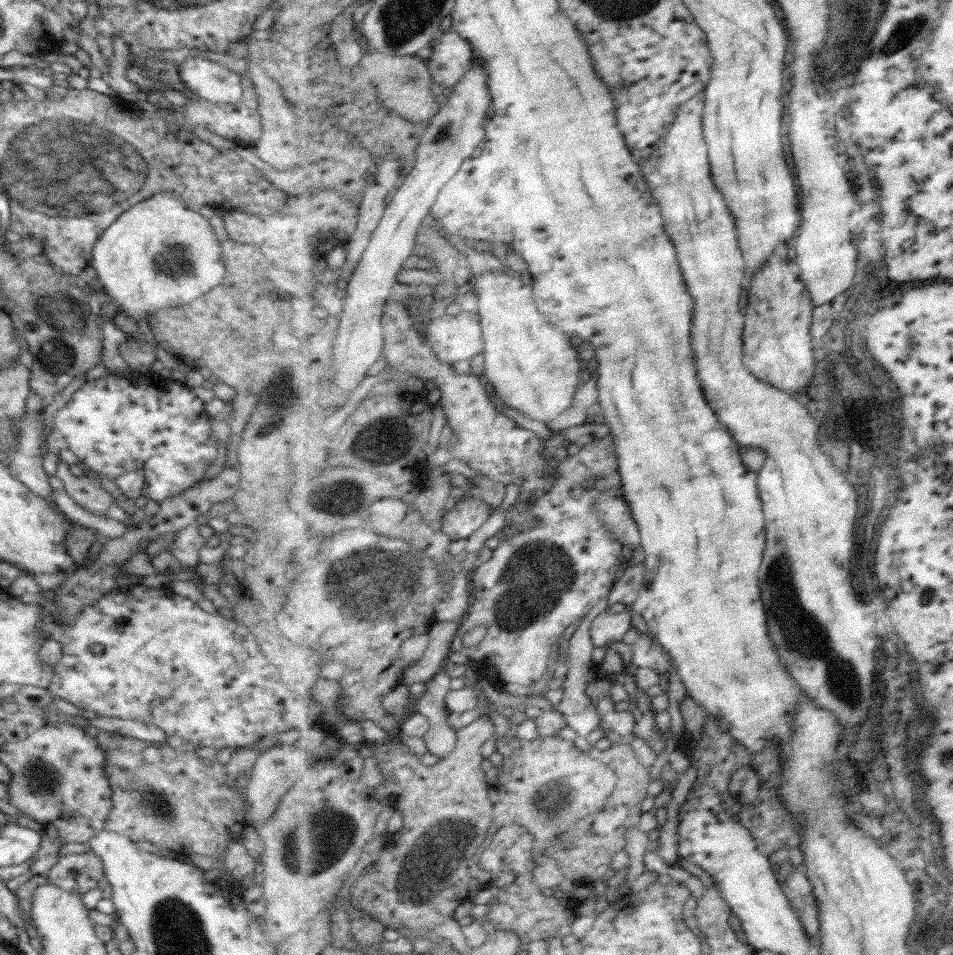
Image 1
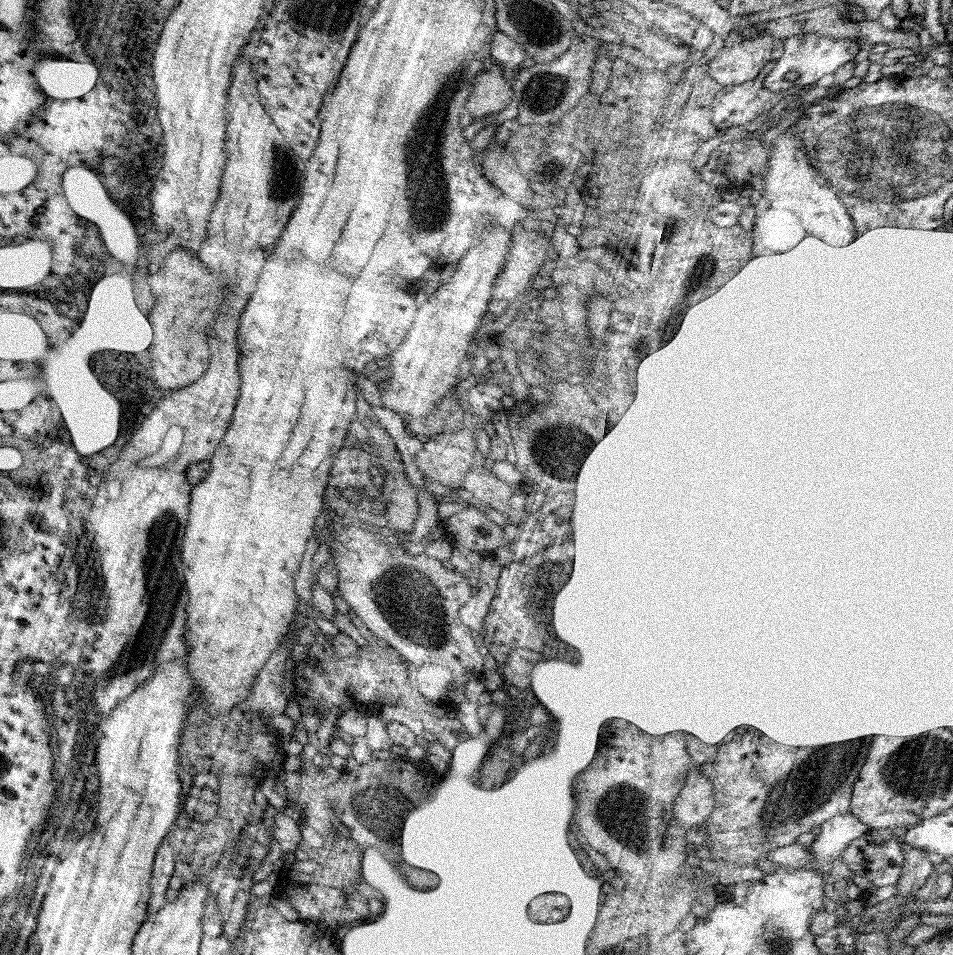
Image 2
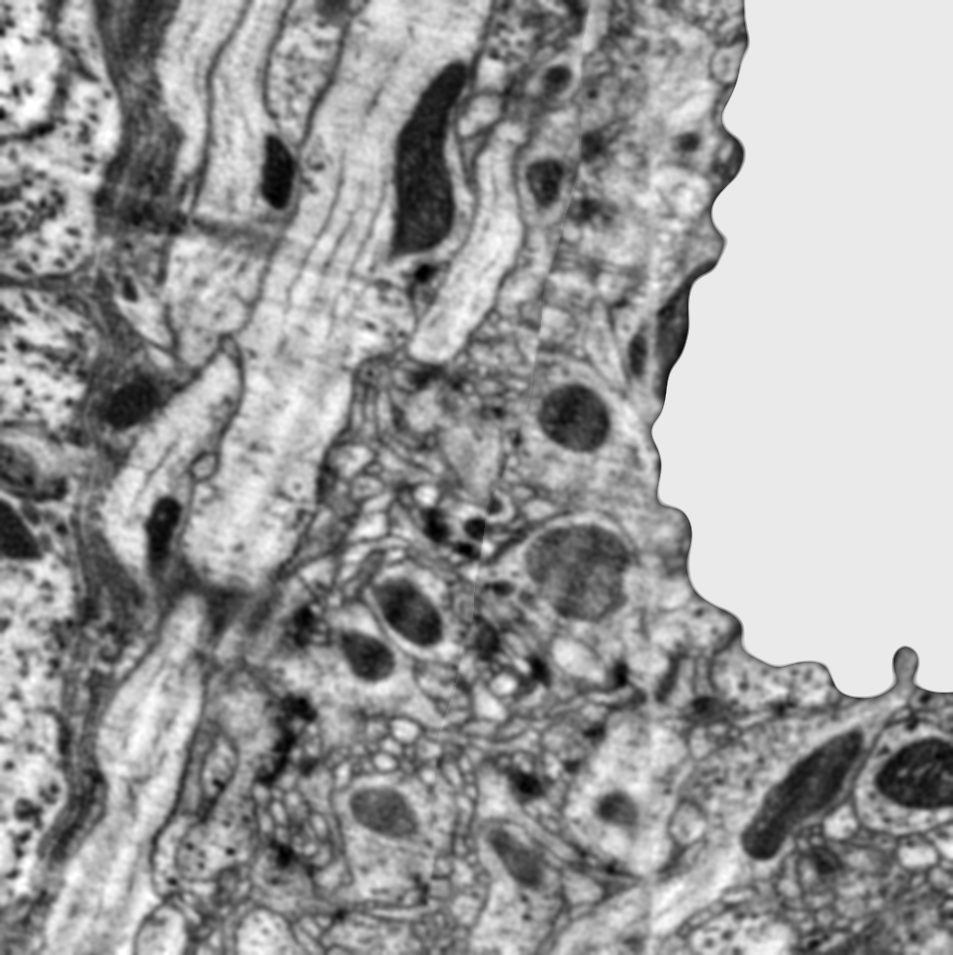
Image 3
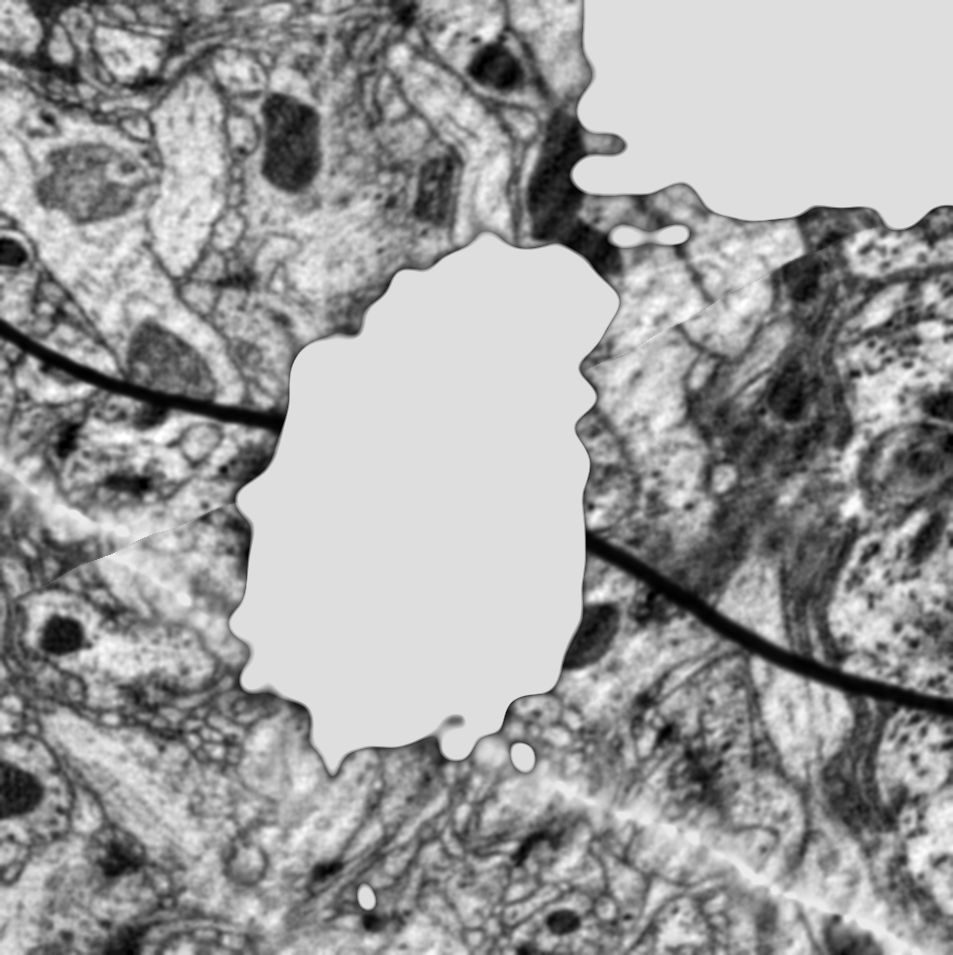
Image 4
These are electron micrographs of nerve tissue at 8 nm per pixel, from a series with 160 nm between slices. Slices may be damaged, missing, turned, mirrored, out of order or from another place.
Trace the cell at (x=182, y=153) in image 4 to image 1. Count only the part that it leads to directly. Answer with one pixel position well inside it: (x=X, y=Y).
(x=158, y=255)

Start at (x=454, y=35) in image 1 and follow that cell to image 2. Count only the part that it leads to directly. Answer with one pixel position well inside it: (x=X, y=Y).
(x=491, y=93)

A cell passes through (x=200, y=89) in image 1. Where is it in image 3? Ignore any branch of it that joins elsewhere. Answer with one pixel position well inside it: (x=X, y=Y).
(x=733, y=63)

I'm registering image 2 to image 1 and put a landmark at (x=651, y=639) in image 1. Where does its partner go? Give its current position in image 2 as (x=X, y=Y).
(x=296, y=654)

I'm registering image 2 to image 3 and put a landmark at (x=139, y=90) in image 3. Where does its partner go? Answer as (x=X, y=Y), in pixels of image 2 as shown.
(x=136, y=92)

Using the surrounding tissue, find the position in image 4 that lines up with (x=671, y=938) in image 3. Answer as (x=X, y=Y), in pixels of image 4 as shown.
(x=259, y=951)

